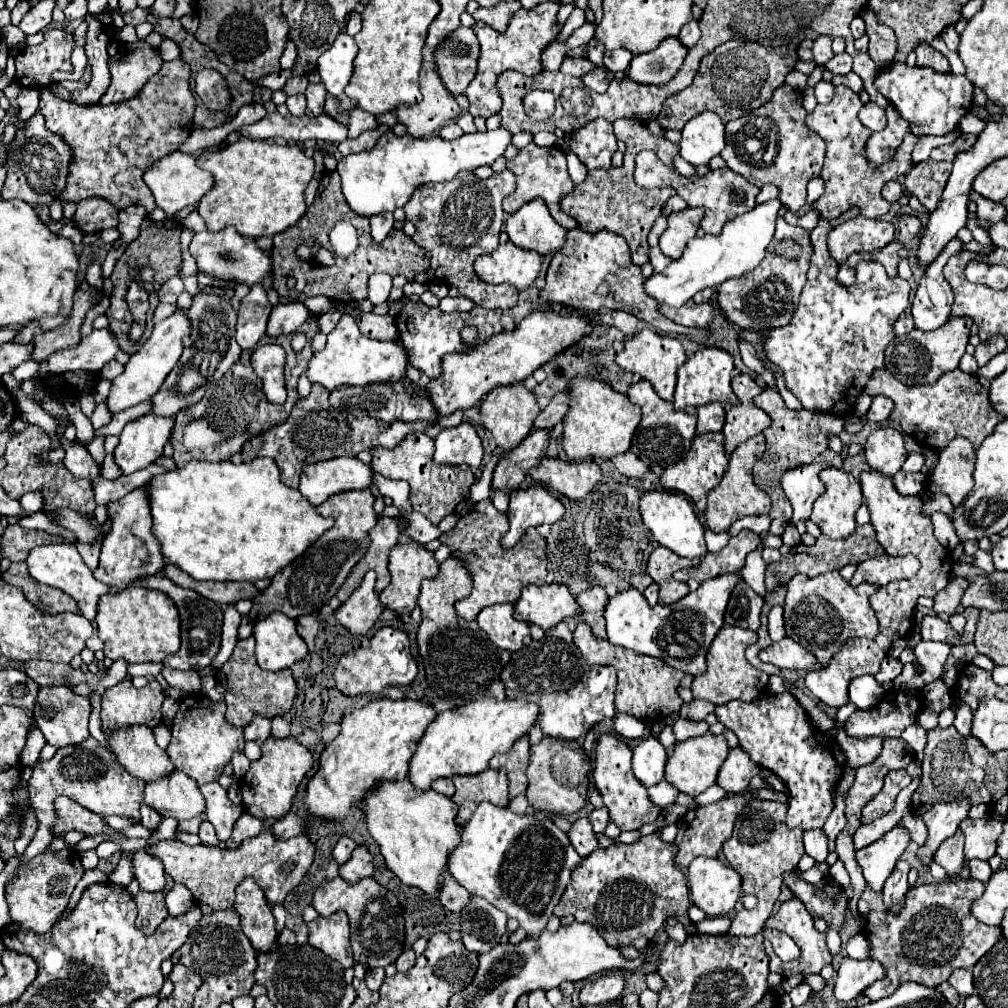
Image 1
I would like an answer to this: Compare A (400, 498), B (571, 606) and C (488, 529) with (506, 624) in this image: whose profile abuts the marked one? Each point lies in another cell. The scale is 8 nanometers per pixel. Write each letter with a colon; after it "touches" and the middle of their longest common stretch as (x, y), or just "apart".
A: apart
B: touches (516, 618)
C: touches (492, 604)

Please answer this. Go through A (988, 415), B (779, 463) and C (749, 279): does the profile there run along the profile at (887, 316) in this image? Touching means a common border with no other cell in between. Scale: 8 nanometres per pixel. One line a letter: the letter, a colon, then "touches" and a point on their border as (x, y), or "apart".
A: touches (870, 376)
B: touches (819, 415)
C: touches (791, 315)

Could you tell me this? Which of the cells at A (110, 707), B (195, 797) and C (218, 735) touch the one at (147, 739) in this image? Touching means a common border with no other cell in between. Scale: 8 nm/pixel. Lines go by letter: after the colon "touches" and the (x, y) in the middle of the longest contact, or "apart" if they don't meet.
A: touches (130, 726)
B: touches (159, 777)
C: touches (169, 759)

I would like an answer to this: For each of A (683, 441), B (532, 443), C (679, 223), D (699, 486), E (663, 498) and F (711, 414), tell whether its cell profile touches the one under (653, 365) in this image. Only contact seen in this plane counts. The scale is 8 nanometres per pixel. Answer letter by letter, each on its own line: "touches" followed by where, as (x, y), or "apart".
A: touches (655, 390)
B: apart
C: apart
D: apart
E: apart
F: apart

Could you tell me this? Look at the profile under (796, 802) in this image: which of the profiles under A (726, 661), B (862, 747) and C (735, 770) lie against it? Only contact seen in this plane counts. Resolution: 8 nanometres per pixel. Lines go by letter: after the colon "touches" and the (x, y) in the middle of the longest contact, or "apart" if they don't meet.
A: touches (735, 699)
B: touches (843, 751)
C: touches (749, 757)

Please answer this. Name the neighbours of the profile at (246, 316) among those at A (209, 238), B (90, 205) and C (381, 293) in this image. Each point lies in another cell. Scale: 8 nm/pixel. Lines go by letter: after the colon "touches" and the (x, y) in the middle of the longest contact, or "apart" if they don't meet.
A: touches (263, 283)
B: apart
C: apart

